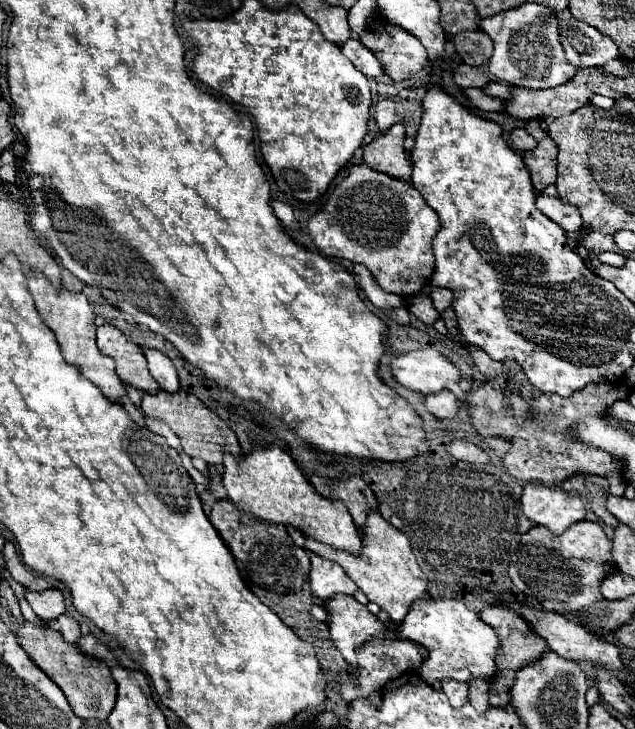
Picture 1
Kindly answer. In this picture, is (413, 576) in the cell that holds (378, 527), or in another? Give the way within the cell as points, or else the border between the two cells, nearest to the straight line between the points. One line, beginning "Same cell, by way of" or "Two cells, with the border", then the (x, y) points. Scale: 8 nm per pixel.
Same cell, by way of (391, 553)

